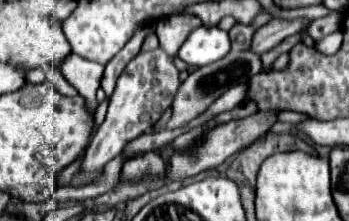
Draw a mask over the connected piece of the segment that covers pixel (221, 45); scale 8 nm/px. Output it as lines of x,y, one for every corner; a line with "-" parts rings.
198,27
182,43
178,57
190,67
210,65
222,59
230,49
228,33
218,27

